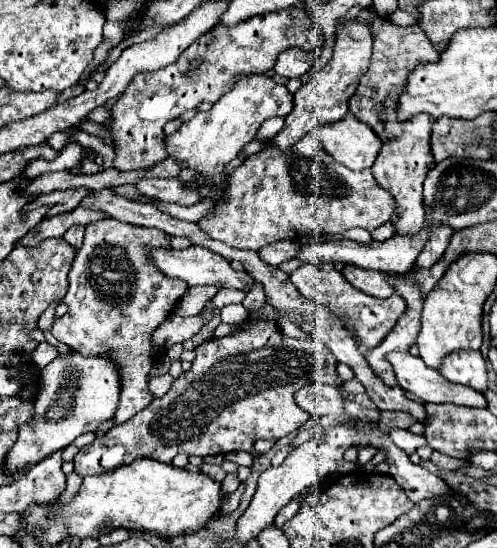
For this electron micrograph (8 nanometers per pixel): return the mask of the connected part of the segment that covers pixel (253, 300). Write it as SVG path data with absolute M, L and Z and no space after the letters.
M256 284L256 286L254 286L254 290L250 290L250 292L246 294L246 298L242 300L242 306L244 306L248 312L254 312L254 310L262 308L262 306L264 306L264 302L266 302L264 290L262 290L262 286L260 286L260 284Z

